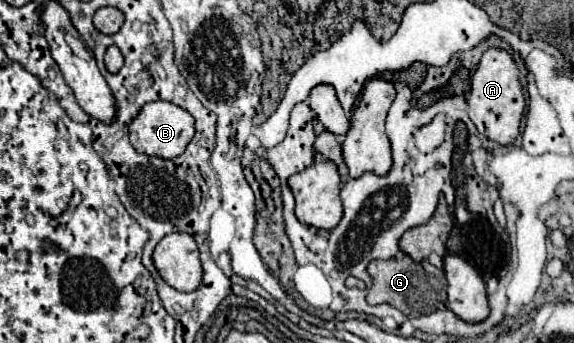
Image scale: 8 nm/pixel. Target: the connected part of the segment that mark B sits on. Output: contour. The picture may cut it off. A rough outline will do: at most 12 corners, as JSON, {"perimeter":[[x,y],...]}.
{"perimeter":[[164,100],[144,104],[130,122],[134,150],[180,156],[194,118]]}

